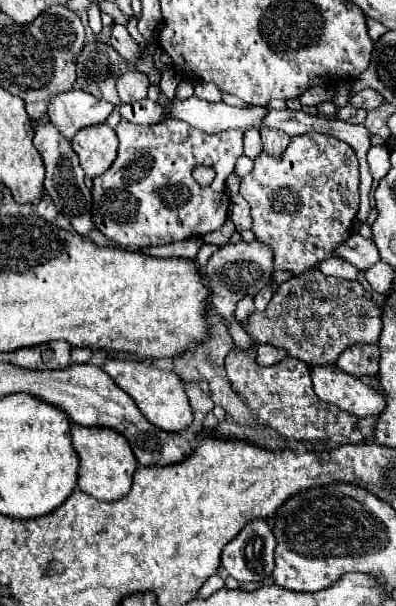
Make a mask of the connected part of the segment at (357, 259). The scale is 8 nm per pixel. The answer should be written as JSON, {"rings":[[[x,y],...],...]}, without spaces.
{"rings":[[[359,234],[349,236],[347,244],[339,244],[335,248],[333,256],[341,258],[341,260],[347,260],[357,270],[365,270],[365,268],[373,266],[379,260],[379,252],[375,248],[375,242],[373,240],[365,240]]]}

